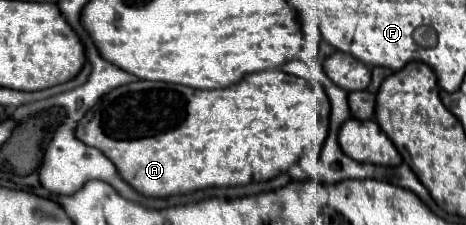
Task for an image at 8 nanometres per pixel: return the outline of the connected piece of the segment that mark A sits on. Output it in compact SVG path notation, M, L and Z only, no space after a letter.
M272 70L272 72L250 74L242 82L238 82L238 84L234 84L230 88L222 88L222 90L196 90L196 88L182 86L182 84L166 84L166 82L150 82L150 80L138 80L138 82L132 82L132 84L120 86L120 88L108 92L94 106L94 110L90 110L84 116L84 120L80 120L76 136L84 144L102 150L114 162L114 166L118 168L120 176L130 186L134 186L140 194L152 196L152 198L166 198L166 196L186 194L186 192L212 188L212 186L238 186L238 184L250 184L250 182L262 182L262 180L276 178L276 176L284 174L292 164L298 162L298 158L304 154L306 146L310 146L318 138L320 138L320 144L324 144L324 140L328 136L328 130L330 130L330 100L328 100L324 88L322 86L312 86L304 78L286 74L282 70Z

